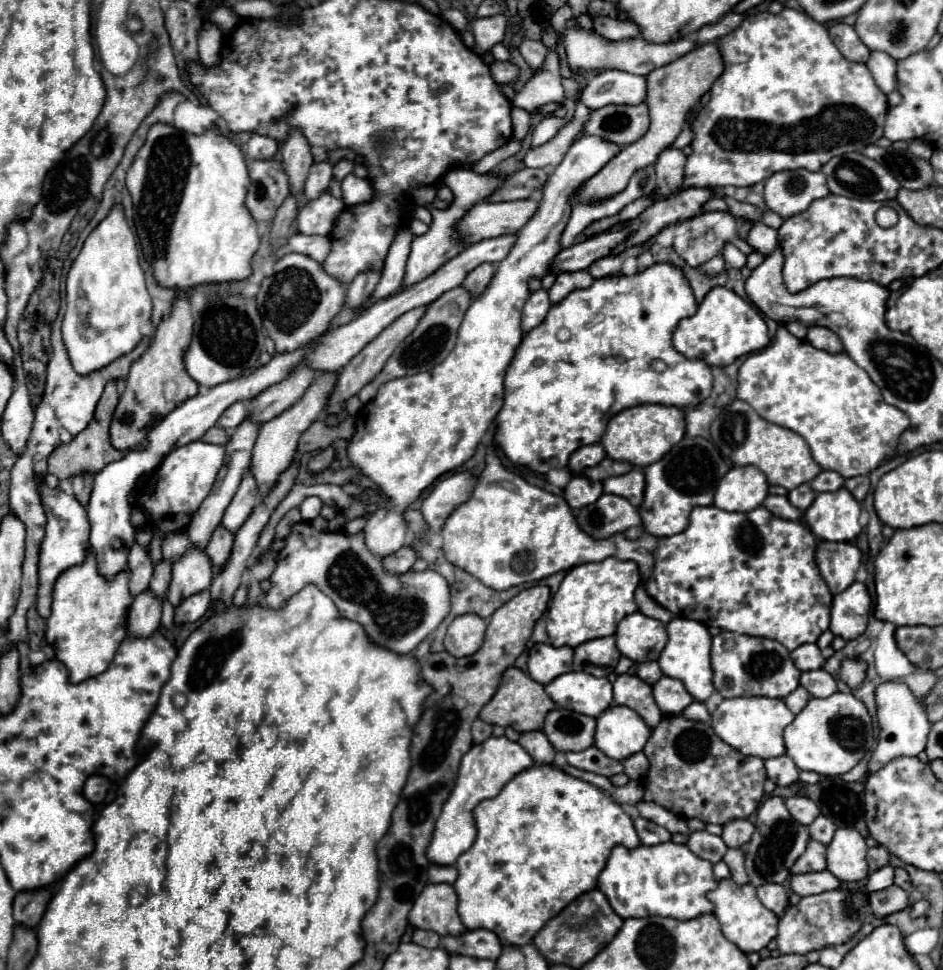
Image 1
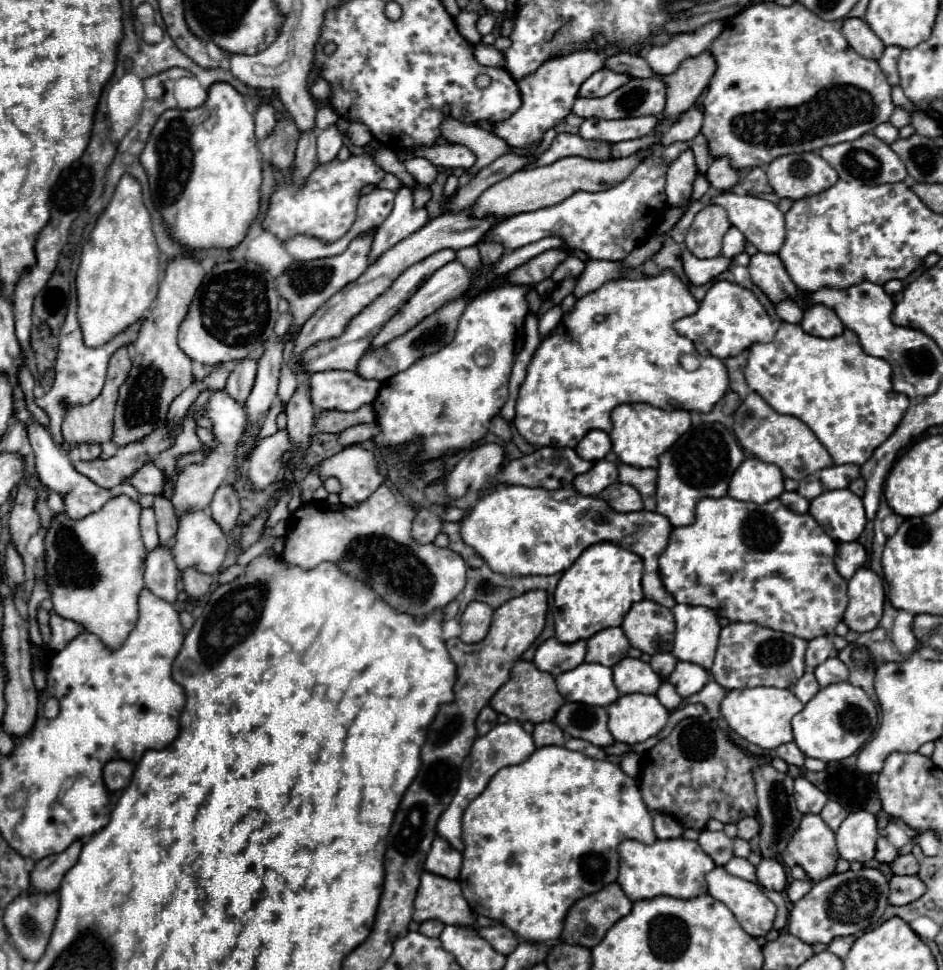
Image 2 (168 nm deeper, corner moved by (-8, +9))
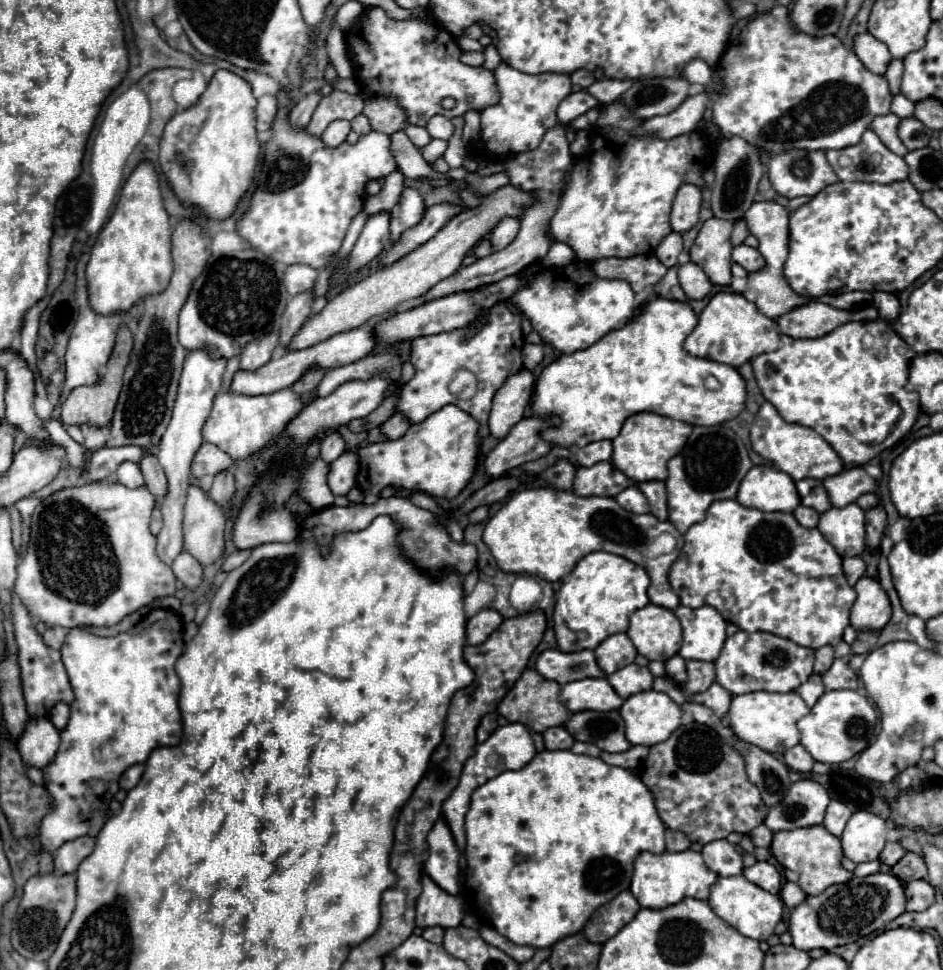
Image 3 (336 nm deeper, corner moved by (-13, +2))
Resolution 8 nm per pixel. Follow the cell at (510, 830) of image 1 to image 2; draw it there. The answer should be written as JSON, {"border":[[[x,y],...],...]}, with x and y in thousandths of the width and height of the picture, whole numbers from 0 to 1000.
{"border":[[[574,770],[569,772],[559,785],[544,789],[544,791],[536,791],[531,793],[523,805],[519,805],[516,813],[497,828],[493,840],[491,840],[491,867],[493,867],[493,877],[491,877],[491,896],[487,902],[487,912],[491,916],[491,925],[495,927],[497,935],[506,941],[506,943],[514,943],[521,947],[531,949],[533,954],[538,954],[548,966],[563,970],[563,972],[574,972],[580,968],[593,968],[595,966],[595,954],[599,947],[601,937],[616,925],[631,921],[635,916],[639,916],[642,912],[650,910],[654,906],[654,896],[656,896],[656,884],[654,884],[654,871],[661,865],[673,865],[680,869],[692,869],[697,863],[692,859],[692,848],[690,848],[690,838],[686,834],[686,830],[680,824],[678,818],[678,809],[673,803],[669,803],[667,799],[663,799],[659,795],[656,789],[650,789],[646,785],[633,785],[627,780],[620,780],[618,776],[612,774],[603,774],[599,770]]]}

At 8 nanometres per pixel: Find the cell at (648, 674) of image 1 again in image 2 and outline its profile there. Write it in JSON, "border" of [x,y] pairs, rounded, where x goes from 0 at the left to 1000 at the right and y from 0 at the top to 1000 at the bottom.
{"border":[[[697,673],[690,677],[692,692],[697,692],[703,700],[716,690],[716,686],[718,686],[718,679],[712,673]]]}

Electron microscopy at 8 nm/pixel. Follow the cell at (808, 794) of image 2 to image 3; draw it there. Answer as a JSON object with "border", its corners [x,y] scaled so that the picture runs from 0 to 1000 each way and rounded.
{"border":[[[846,804],[838,810],[829,827],[817,833],[810,849],[819,858],[844,856],[872,849],[880,821],[874,810],[863,804]]]}

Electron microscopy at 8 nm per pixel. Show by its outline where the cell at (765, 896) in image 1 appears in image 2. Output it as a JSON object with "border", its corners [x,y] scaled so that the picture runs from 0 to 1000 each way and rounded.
{"border":[[[809,886],[807,892],[803,894],[803,906],[807,910],[807,914],[815,916],[815,919],[832,919],[835,916],[835,898],[826,888],[820,886]]]}

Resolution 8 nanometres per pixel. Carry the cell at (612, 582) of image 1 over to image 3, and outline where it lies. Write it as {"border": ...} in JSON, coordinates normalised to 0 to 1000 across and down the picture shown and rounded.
{"border":[[[626,569],[619,575],[613,577],[609,588],[600,594],[592,608],[590,625],[587,625],[587,652],[590,652],[590,662],[594,672],[611,672],[611,670],[630,670],[638,660],[643,660],[649,654],[664,652],[668,633],[677,627],[683,627],[687,619],[687,608],[689,596],[685,588],[660,573],[647,571],[647,569]]]}

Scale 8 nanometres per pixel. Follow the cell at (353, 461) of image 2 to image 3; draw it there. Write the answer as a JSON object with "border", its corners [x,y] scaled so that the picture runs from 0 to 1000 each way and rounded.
{"border":[[[481,416],[471,419],[469,423],[456,427],[450,435],[437,437],[435,443],[420,454],[407,454],[407,456],[397,456],[380,464],[382,470],[382,487],[380,487],[380,501],[386,507],[386,518],[394,520],[401,515],[401,509],[409,501],[422,501],[435,507],[452,507],[460,513],[484,513],[494,499],[501,495],[507,478],[507,466],[509,466],[509,435],[503,433],[496,425],[488,423]]]}

